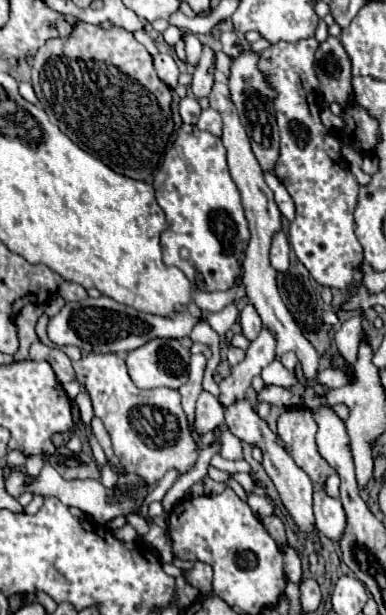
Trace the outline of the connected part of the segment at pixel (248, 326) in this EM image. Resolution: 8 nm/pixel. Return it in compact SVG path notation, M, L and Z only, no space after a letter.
M246 303L244 309L240 311L240 325L242 325L242 333L252 341L260 329L262 329L262 323L260 323L260 315L256 311L256 307L252 303Z

